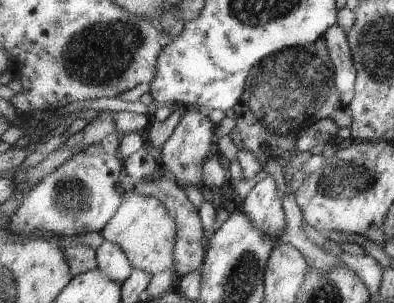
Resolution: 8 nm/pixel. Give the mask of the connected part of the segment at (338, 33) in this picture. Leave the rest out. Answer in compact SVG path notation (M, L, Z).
M336 24L324 38L335 64L335 83L341 94L342 107L347 108L356 96L358 71L346 29Z

